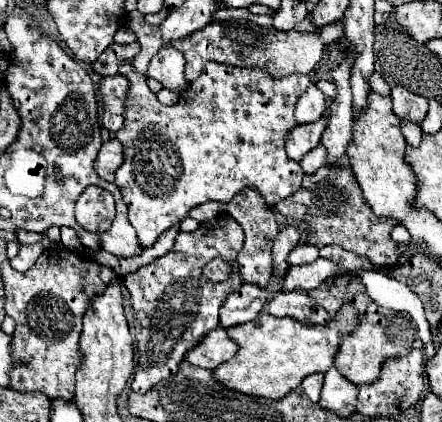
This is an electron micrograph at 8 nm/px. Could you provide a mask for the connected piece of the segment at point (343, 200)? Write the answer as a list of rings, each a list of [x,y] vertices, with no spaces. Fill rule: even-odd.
[[[323,166],[315,174],[305,174],[301,188],[289,198],[275,204],[275,210],[285,218],[301,220],[307,228],[305,242],[317,248],[337,244],[343,250],[367,256],[375,266],[393,266],[401,258],[401,248],[391,240],[391,230],[401,224],[393,218],[379,218],[365,202],[359,182],[347,166]],[[333,216],[333,224],[319,224]]]

